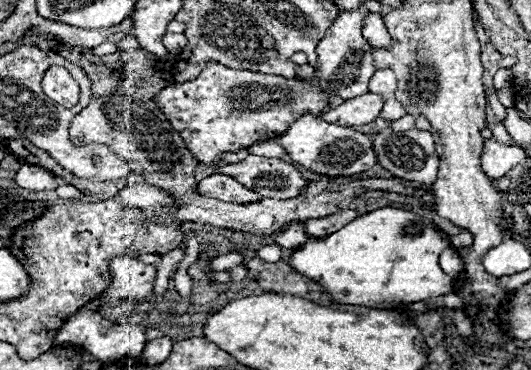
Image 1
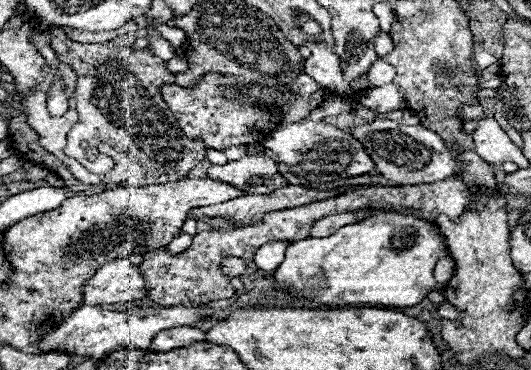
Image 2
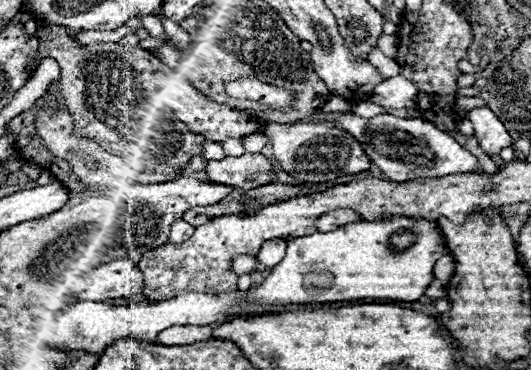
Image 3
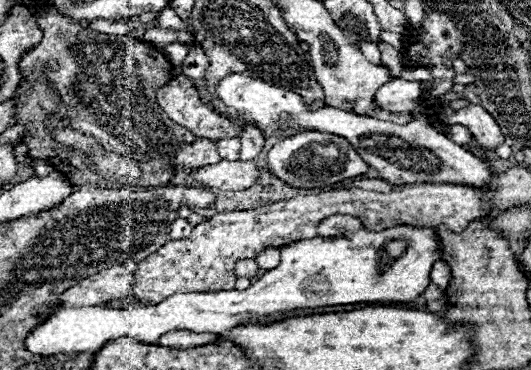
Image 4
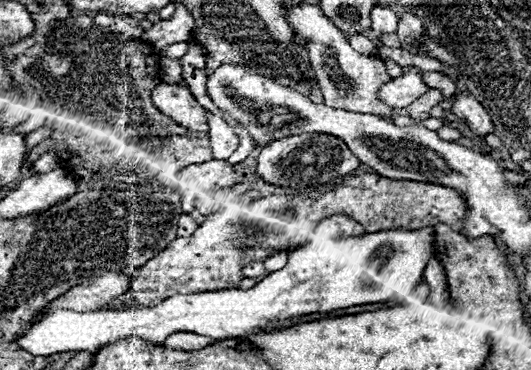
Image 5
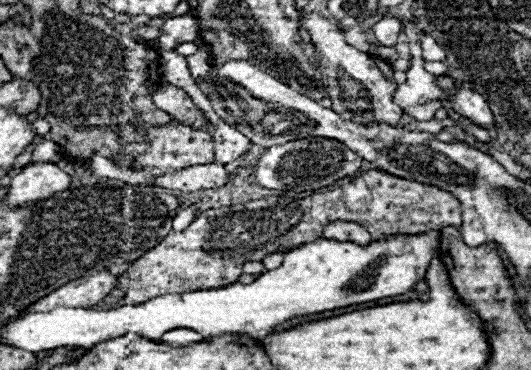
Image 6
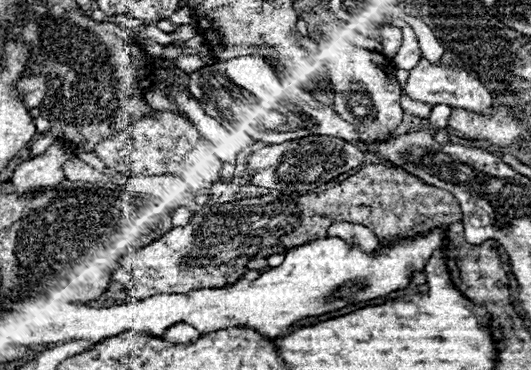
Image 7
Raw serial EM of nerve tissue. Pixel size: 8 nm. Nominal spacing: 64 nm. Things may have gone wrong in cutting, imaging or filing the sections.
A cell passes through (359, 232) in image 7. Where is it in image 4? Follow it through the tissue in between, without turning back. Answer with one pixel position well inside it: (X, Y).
(337, 226)

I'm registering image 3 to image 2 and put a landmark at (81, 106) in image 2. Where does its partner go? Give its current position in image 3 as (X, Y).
(79, 110)

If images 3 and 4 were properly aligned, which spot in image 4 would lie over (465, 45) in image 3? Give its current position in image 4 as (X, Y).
(463, 49)

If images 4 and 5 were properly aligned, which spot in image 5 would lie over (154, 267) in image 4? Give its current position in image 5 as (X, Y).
(158, 269)

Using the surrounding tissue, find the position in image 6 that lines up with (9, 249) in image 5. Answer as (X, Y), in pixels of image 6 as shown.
(5, 247)

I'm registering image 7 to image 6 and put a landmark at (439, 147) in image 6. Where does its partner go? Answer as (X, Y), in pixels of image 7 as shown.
(442, 144)

